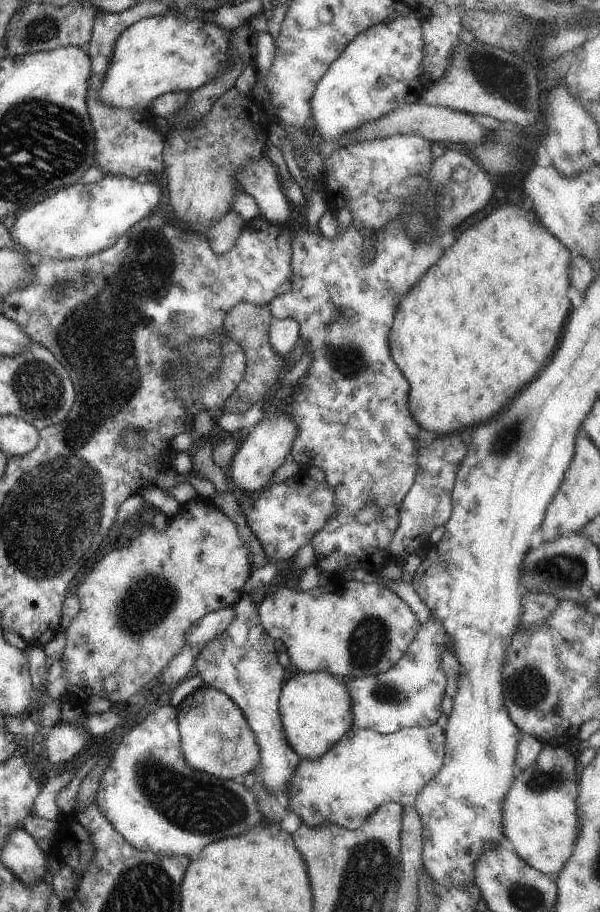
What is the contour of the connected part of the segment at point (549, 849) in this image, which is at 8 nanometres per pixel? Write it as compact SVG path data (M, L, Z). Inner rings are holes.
M542 745L531 766L522 771L514 766L514 781L502 803L502 833L512 844L513 852L545 874L558 874L578 837L576 763L576 754L564 746Z

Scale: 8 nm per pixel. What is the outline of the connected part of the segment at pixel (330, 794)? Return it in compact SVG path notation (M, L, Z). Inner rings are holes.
M436 723L428 727L405 727L392 733L350 728L326 753L311 760L300 759L288 780L286 810L296 814L301 823L310 827L331 823L355 829L384 802L393 801L401 806L411 806L418 792L441 768L444 740L444 731Z

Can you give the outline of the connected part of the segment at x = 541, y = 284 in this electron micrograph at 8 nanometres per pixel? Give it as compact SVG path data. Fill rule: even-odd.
M503 205L489 212L483 220L463 230L455 244L449 246L439 257L439 262L427 269L422 277L403 295L399 302L388 332L389 356L400 370L403 378L408 382L407 408L419 428L424 429L429 437L443 436L451 432L459 433L467 426L479 424L495 416L531 378L535 378L535 370L545 366L547 360L555 350L560 334L562 333L570 302L567 300L566 290L569 286L568 266L571 253L552 235L543 228L532 211L517 212L516 206Z

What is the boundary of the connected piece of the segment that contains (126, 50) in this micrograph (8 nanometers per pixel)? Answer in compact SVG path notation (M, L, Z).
M170 5L169 10L136 20L119 33L109 67L104 72L100 87L96 90L100 101L122 109L149 109L149 103L156 96L163 93L193 92L201 85L206 85L209 81L221 77L226 70L236 64L238 58L235 55L230 57L232 52L231 30L224 29L209 19L199 17L188 19L185 15L181 16L182 12L177 8L179 6Z

